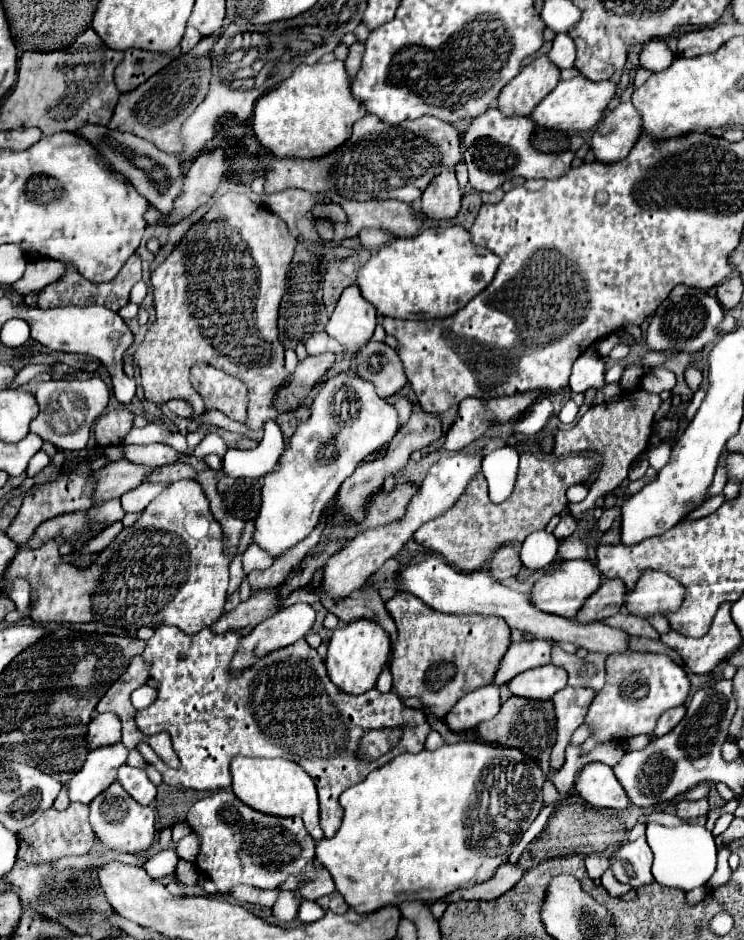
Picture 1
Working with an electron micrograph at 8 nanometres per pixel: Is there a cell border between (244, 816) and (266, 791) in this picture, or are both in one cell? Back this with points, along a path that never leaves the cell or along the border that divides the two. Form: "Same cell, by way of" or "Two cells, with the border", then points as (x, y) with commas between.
Two cells, with the border (230, 789), (247, 806), (250, 806), (257, 812), (283, 818), (302, 818), (305, 828), (313, 837), (313, 840)

